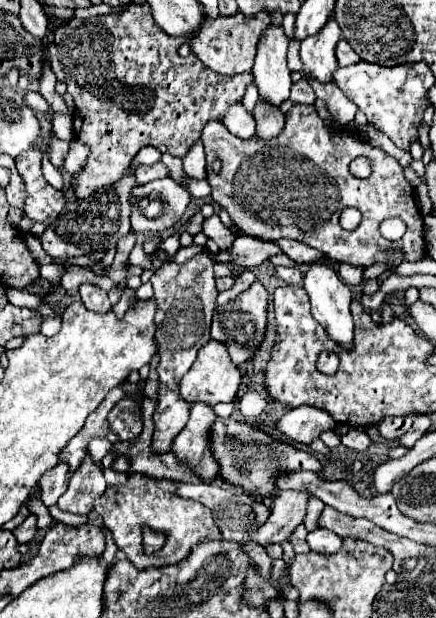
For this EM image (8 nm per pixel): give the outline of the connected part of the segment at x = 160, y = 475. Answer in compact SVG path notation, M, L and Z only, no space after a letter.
M144 397L142 400L142 418L144 419L144 429L142 435L130 443L114 443L114 457L126 455L130 459L130 471L134 473L144 473L156 479L172 479L172 481L192 481L192 483L202 483L202 479L194 479L192 475L186 475L182 467L178 467L178 461L174 459L172 453L166 455L156 455L150 451L150 442L154 430L153 414L156 403Z

